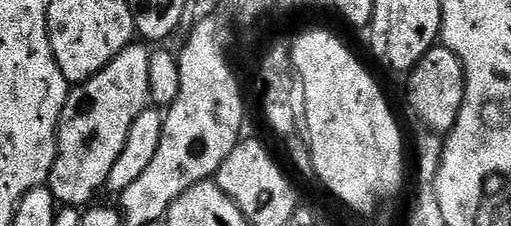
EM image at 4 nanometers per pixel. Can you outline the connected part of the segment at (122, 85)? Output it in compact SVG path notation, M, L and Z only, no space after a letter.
M139 44L127 46L125 50L118 52L118 56L114 56L114 60L110 60L110 64L106 64L106 68L102 68L94 77L86 82L73 85L69 89L68 99L62 108L60 124L56 131L56 159L46 183L61 207L87 207L95 199L92 197L100 189L103 191L107 187L110 168L114 168L118 156L122 156L122 148L126 148L126 140L130 136L130 128L134 124L134 120L138 120L142 111L149 109L148 93L150 92L152 54L150 50L147 50L149 47L144 46L139 46Z

